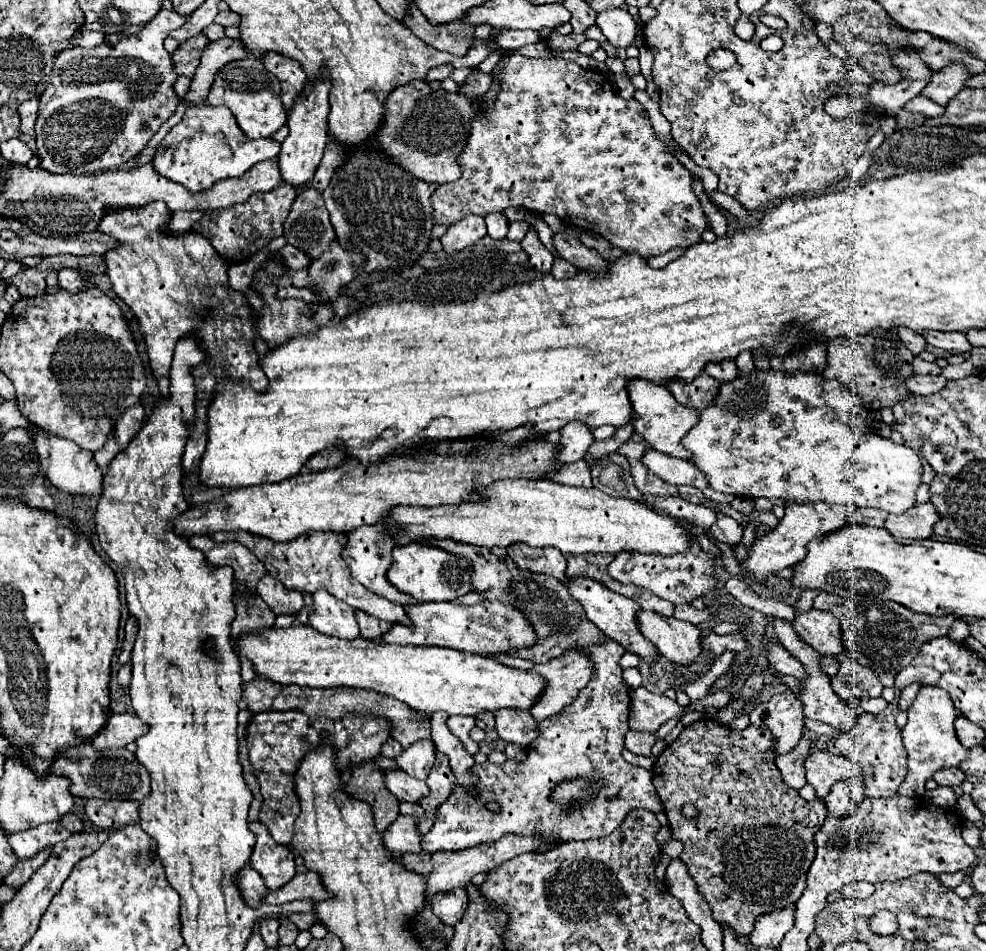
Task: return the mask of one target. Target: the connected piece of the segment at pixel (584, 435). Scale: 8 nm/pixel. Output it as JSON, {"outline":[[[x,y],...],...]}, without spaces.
{"outline":[[[570,422],[568,426],[564,426],[560,430],[560,446],[562,448],[556,458],[562,464],[582,460],[592,442],[594,442],[594,436],[588,426],[584,426],[582,422]]]}

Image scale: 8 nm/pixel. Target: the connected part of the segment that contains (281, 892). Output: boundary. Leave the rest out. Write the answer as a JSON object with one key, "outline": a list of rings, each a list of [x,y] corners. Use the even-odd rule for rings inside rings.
{"outline":[[[304,872],[304,874],[296,874],[286,886],[268,892],[264,902],[268,904],[286,904],[292,900],[328,900],[332,898],[332,894],[324,888],[324,884],[320,882],[320,876],[316,872]]]}

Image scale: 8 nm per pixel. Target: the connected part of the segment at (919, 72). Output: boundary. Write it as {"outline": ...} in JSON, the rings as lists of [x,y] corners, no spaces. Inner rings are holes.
{"outline":[[[912,46],[906,48],[906,50],[898,50],[896,56],[894,56],[894,64],[900,68],[904,78],[926,80],[926,82],[930,82],[930,78],[932,78],[932,72],[920,60],[920,52],[914,50]]]}

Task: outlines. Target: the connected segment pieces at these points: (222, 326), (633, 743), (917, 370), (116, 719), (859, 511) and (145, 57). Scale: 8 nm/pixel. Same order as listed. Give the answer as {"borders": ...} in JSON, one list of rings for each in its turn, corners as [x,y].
{"borders":[[[[150,202],[144,208],[126,208],[126,210],[116,210],[108,212],[100,226],[98,232],[114,236],[120,240],[120,246],[116,252],[108,252],[106,266],[108,266],[108,276],[112,282],[112,290],[116,296],[132,310],[134,318],[138,320],[138,328],[142,332],[142,338],[148,348],[148,358],[150,358],[150,368],[152,374],[158,382],[158,390],[162,396],[170,394],[170,364],[174,358],[174,346],[182,338],[196,338],[202,344],[202,350],[206,354],[204,366],[208,370],[208,376],[214,376],[218,382],[222,378],[240,378],[250,382],[250,386],[256,392],[262,392],[268,386],[268,378],[262,372],[258,364],[258,354],[254,350],[254,336],[256,336],[256,320],[252,318],[248,310],[248,302],[242,292],[232,290],[228,286],[228,264],[216,254],[214,246],[202,236],[194,232],[186,232],[178,236],[164,236],[160,232],[162,226],[166,226],[170,218],[170,210],[164,206],[164,202]]],[[[628,732],[626,734],[626,748],[638,756],[650,756],[656,738],[650,732]]],[[[914,358],[912,368],[914,368],[914,374],[940,374],[942,372],[942,368],[938,364],[930,364],[920,358]]],[[[130,712],[112,714],[108,718],[106,726],[92,738],[92,744],[96,750],[122,748],[146,732],[148,732],[148,724],[140,722],[134,714],[130,714]]],[[[856,508],[856,512],[854,512],[850,522],[870,524],[870,526],[884,526],[886,516],[888,514],[884,510],[878,510],[878,508]]],[[[162,8],[152,22],[138,34],[108,34],[96,48],[70,48],[56,54],[52,78],[40,96],[40,114],[36,122],[36,150],[40,168],[52,174],[92,174],[124,166],[138,156],[158,128],[174,114],[180,98],[174,92],[176,72],[170,54],[164,50],[164,38],[180,28],[188,18]]]]}

